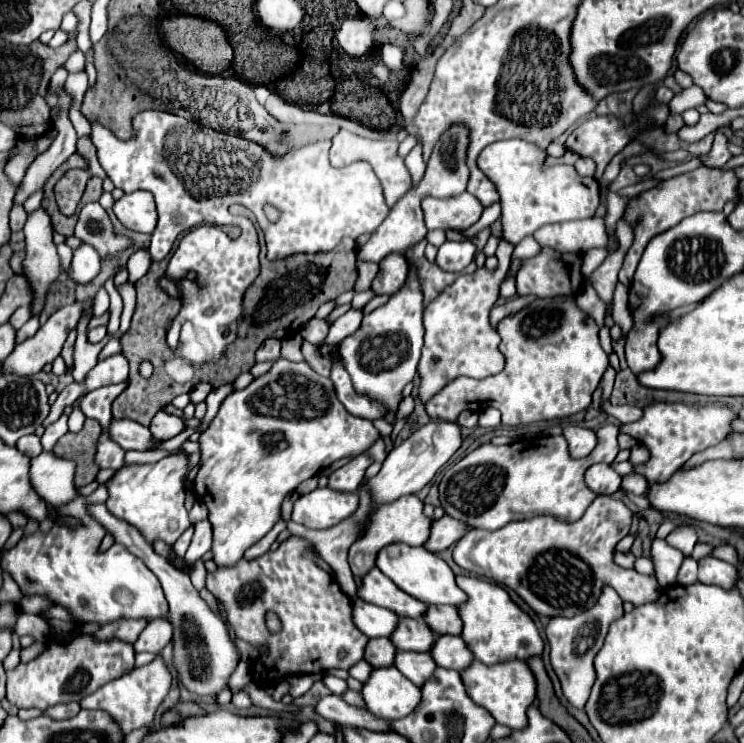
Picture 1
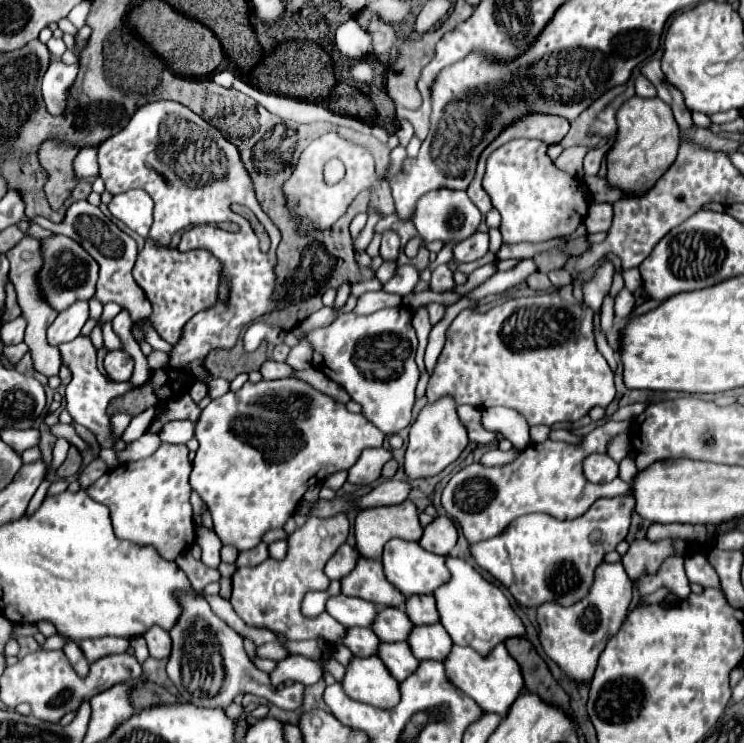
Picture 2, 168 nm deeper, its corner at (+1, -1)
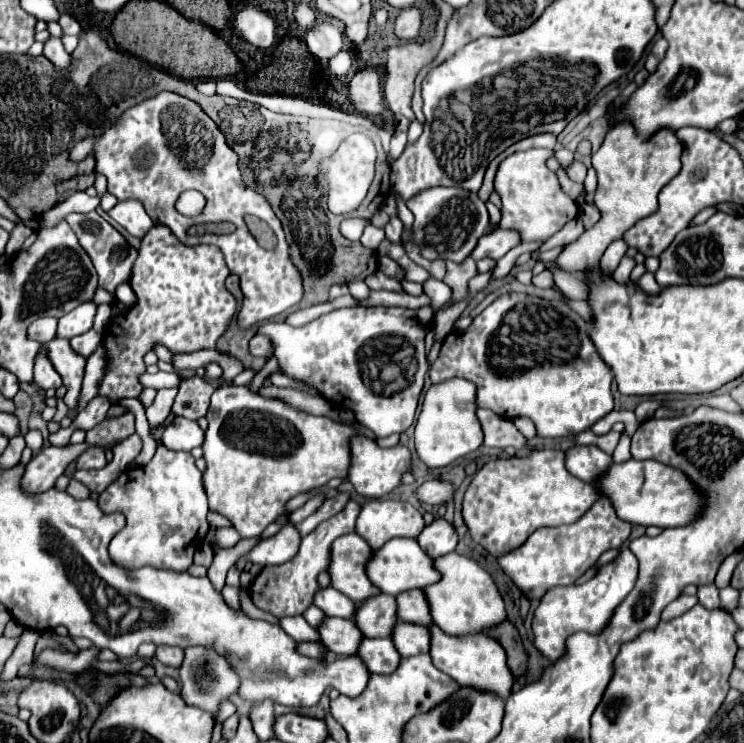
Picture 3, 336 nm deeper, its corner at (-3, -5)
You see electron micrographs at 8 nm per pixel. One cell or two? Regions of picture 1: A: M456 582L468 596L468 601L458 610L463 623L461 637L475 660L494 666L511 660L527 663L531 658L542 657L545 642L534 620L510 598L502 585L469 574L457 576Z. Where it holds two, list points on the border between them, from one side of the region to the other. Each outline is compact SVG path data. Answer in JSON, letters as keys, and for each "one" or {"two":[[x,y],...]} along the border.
{"A":"one"}

